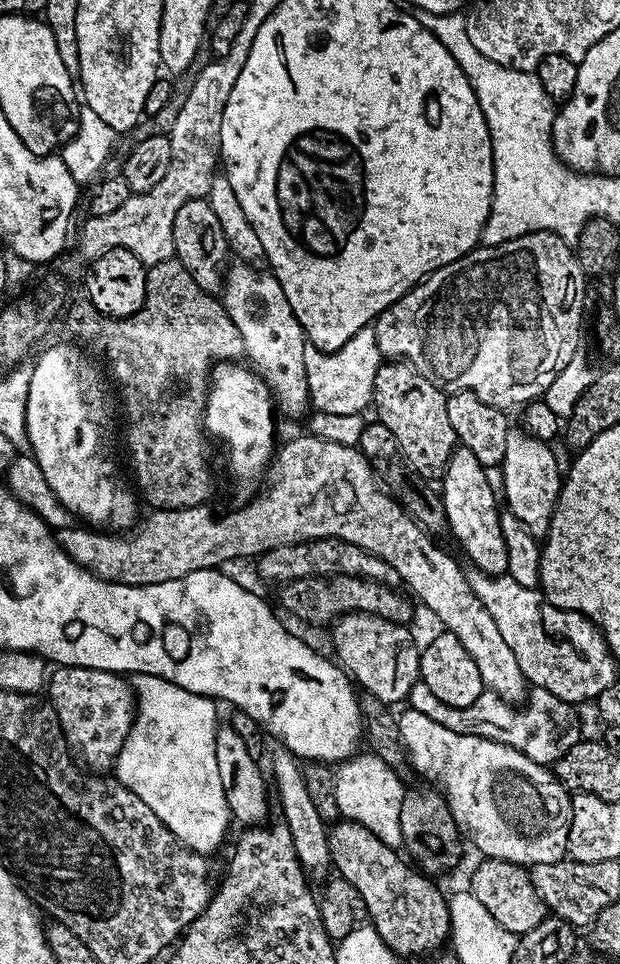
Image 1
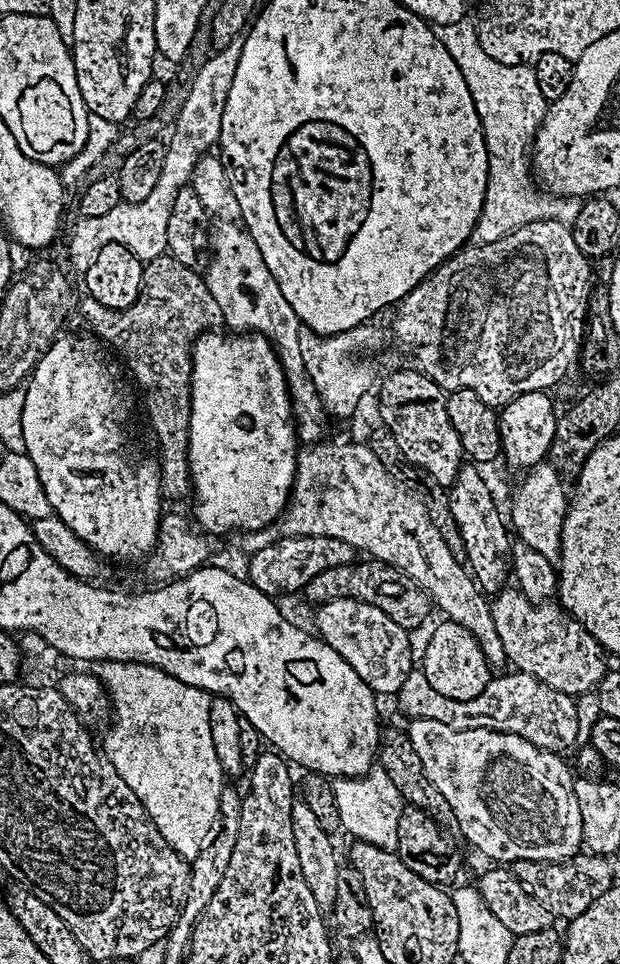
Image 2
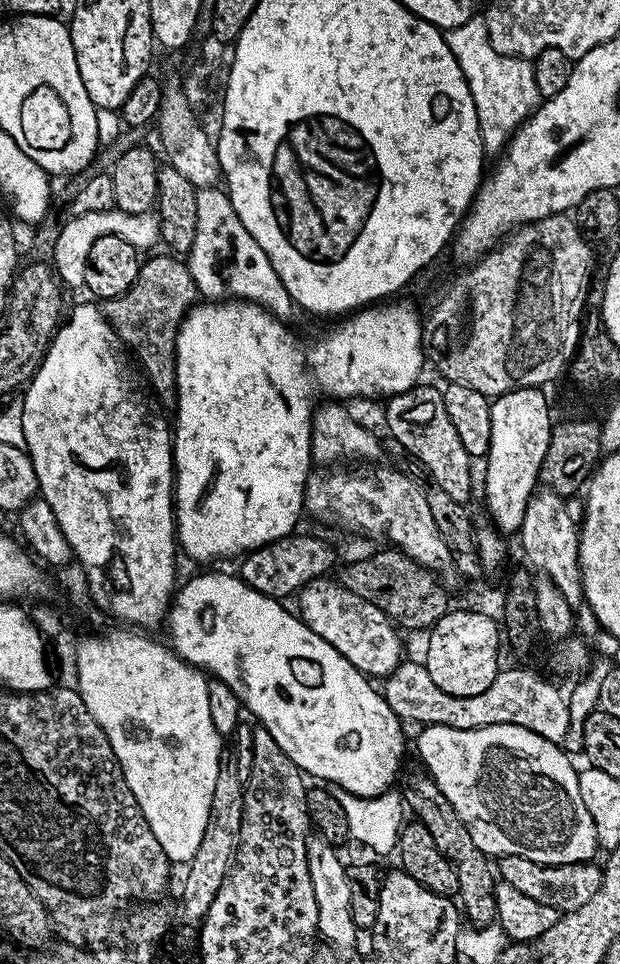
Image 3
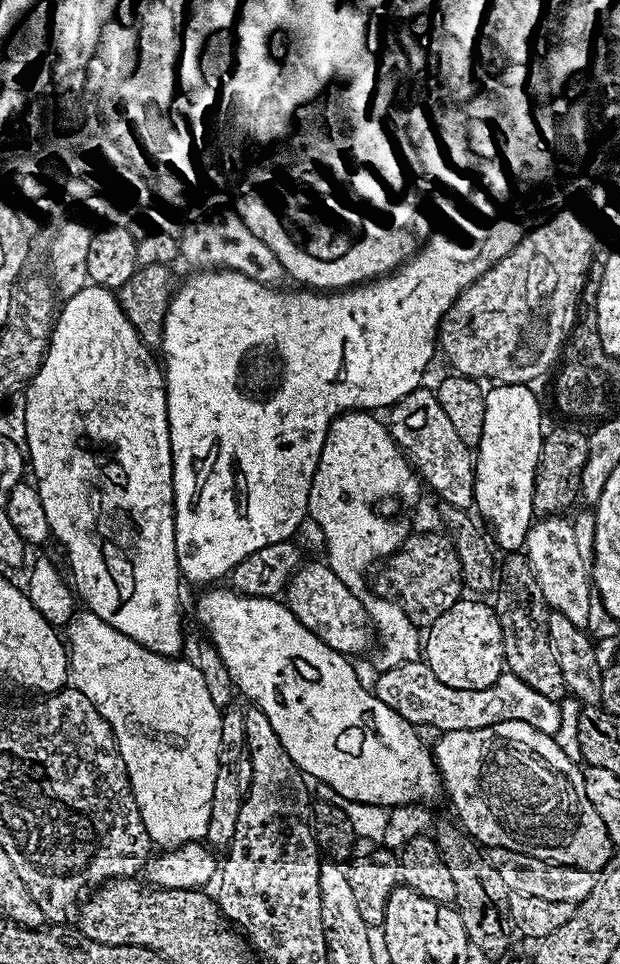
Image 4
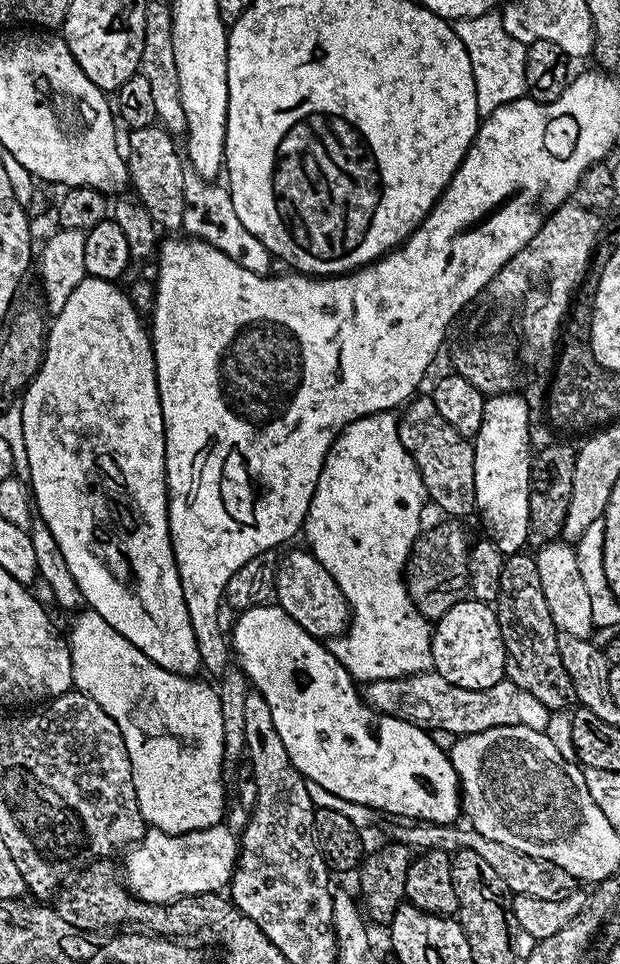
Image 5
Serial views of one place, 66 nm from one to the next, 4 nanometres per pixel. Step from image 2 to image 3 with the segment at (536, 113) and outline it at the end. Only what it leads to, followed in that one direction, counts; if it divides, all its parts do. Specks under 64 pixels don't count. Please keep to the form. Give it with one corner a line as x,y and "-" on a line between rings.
487,42
481,44
481,54
490,57
488,65
481,72
476,72
479,70
480,64
478,61
472,60
475,58
476,52
468,44
458,48
459,62
461,68
468,71
468,85
470,94
474,98
474,106
480,123
480,137
484,143
485,153
489,157
496,158
507,149
508,142
516,129
540,107
542,97
534,82
534,74
529,61
514,56
495,55
491,44

